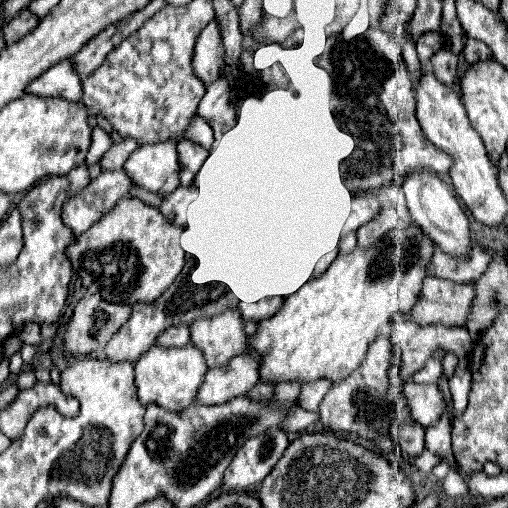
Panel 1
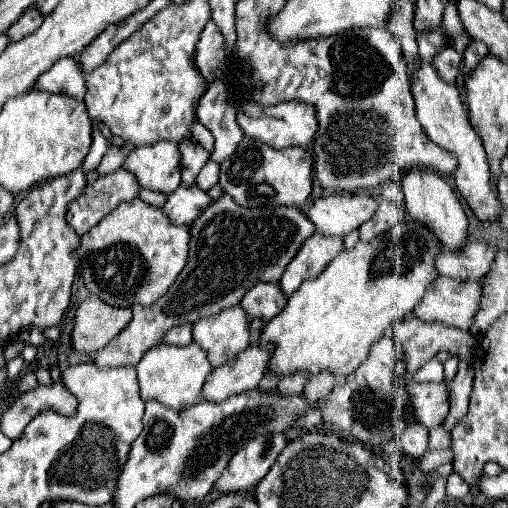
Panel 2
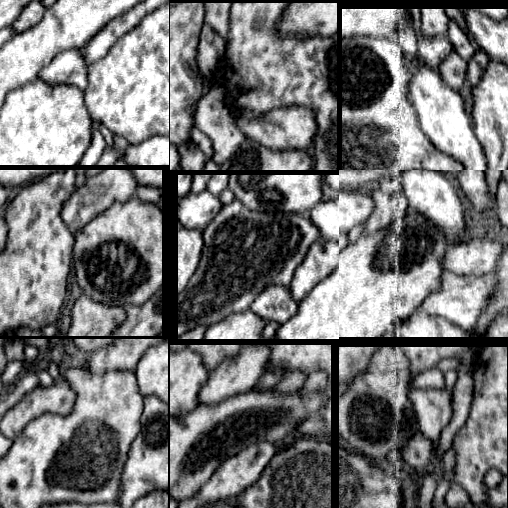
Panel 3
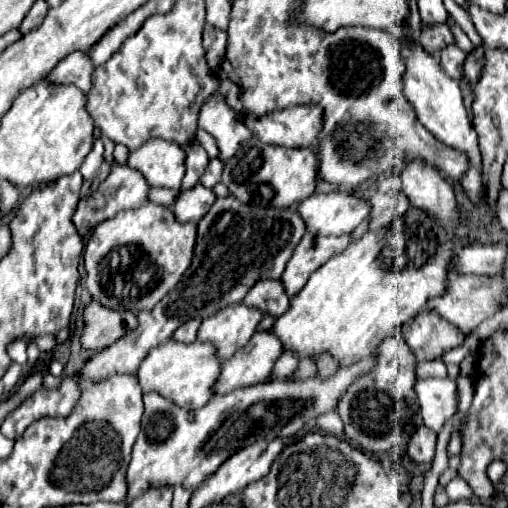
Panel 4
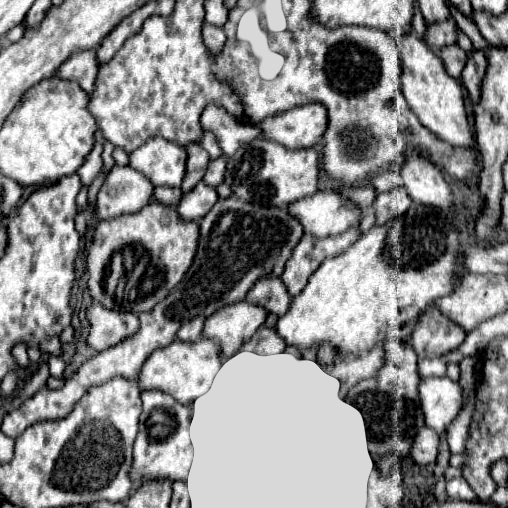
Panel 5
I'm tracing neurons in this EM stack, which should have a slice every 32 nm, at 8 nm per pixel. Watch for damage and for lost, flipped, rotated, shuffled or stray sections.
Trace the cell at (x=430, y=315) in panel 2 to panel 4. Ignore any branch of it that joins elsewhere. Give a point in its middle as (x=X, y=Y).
(x=469, y=300)

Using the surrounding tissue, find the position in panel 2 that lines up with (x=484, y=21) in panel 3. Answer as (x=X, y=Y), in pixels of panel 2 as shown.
(x=481, y=12)

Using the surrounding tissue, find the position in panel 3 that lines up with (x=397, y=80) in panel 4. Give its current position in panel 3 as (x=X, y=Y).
(x=400, y=89)

